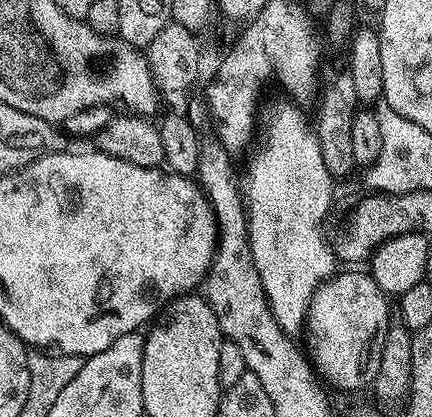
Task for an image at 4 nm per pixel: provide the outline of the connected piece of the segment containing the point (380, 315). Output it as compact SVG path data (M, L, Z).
M345 269L342 275L334 274L309 300L307 351L318 376L330 388L357 391L372 384L375 373L379 373L379 357L391 322L388 302L372 274L365 272L364 275L361 269Z

